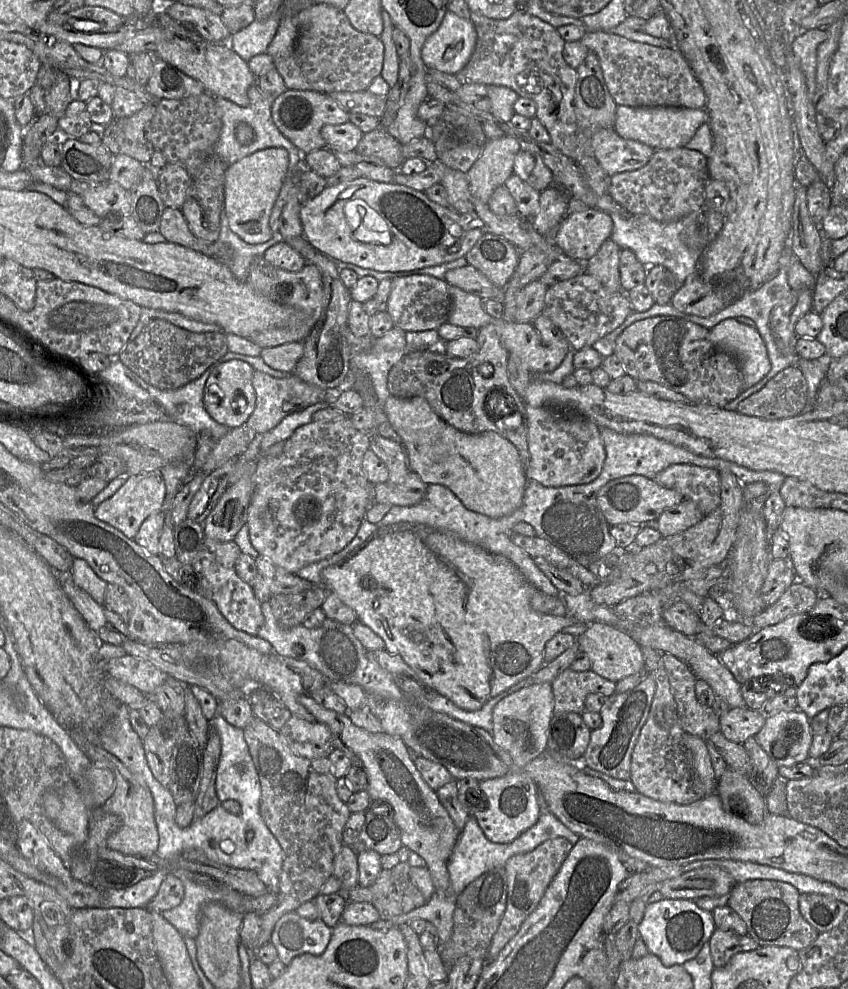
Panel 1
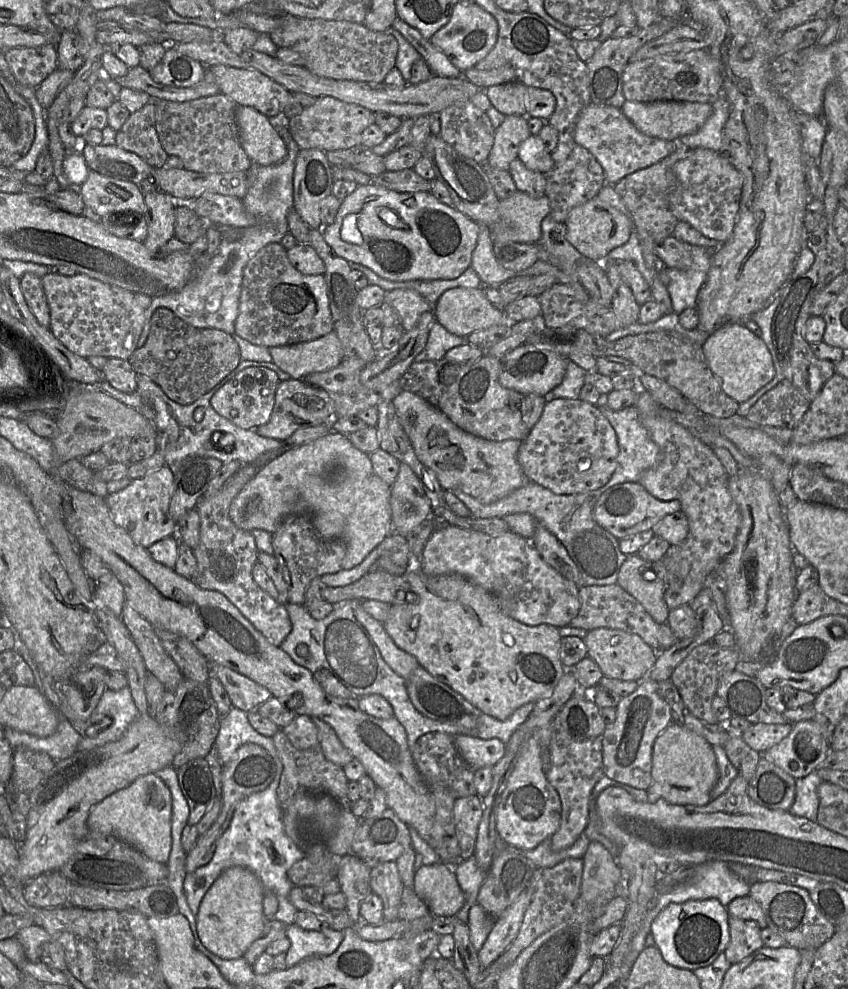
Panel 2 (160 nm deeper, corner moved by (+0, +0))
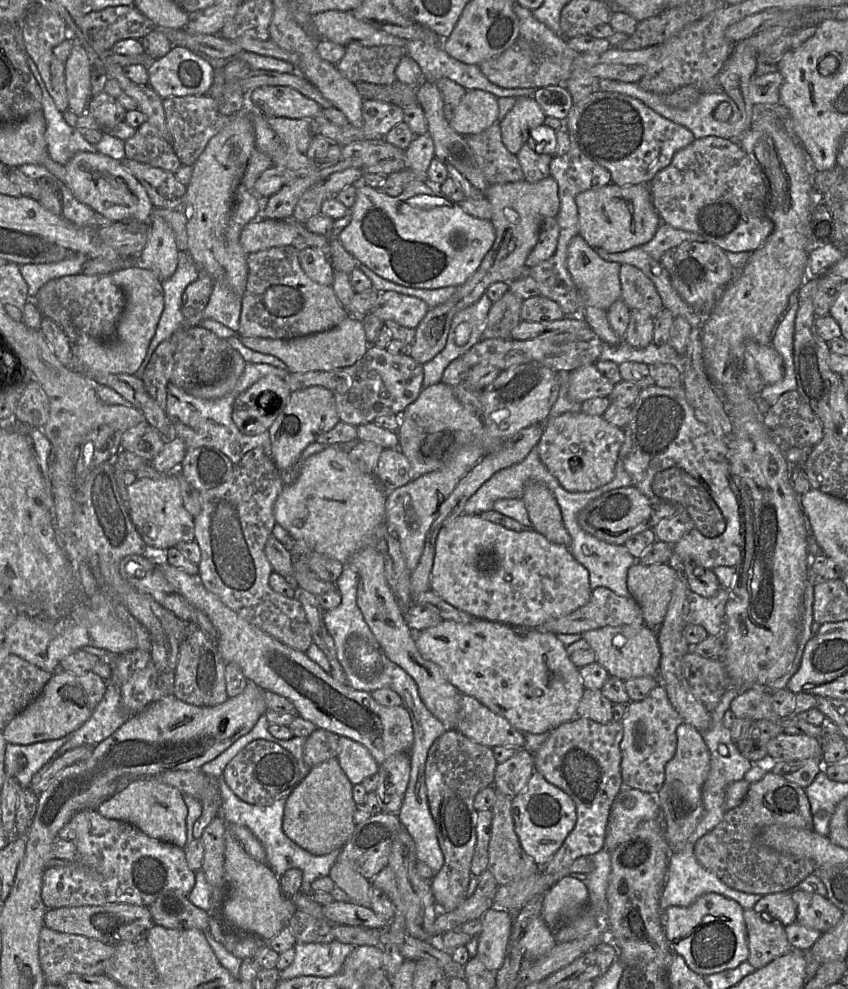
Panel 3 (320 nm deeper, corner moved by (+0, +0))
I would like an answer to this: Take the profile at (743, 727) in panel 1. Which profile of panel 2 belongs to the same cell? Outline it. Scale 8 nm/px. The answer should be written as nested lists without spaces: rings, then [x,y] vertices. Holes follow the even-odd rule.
[[[756,723],[741,734],[742,739],[753,750],[763,755],[774,745],[781,742],[791,731],[792,724]]]

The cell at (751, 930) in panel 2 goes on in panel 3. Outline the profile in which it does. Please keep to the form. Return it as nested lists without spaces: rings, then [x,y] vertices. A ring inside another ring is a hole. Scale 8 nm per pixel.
[[[744,909],[749,956],[747,962],[755,969],[768,965],[776,958],[795,949],[789,943],[785,926],[763,917],[752,909]]]

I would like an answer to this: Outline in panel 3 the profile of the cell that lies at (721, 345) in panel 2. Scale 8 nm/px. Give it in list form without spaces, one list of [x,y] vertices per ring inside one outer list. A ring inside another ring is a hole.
[[[747,340],[745,348],[754,358],[765,386],[782,379],[784,362],[772,345],[760,345],[753,340]]]

